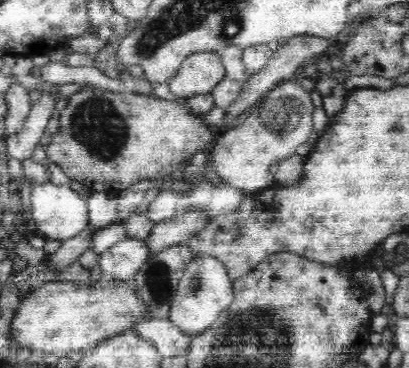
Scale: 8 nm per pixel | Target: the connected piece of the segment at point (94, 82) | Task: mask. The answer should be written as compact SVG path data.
M49 61L41 66L41 77L50 86L69 86L69 84L89 85L93 88L114 92L126 92L131 87L122 86L116 77L106 77L101 71L89 67L74 67L62 61Z

